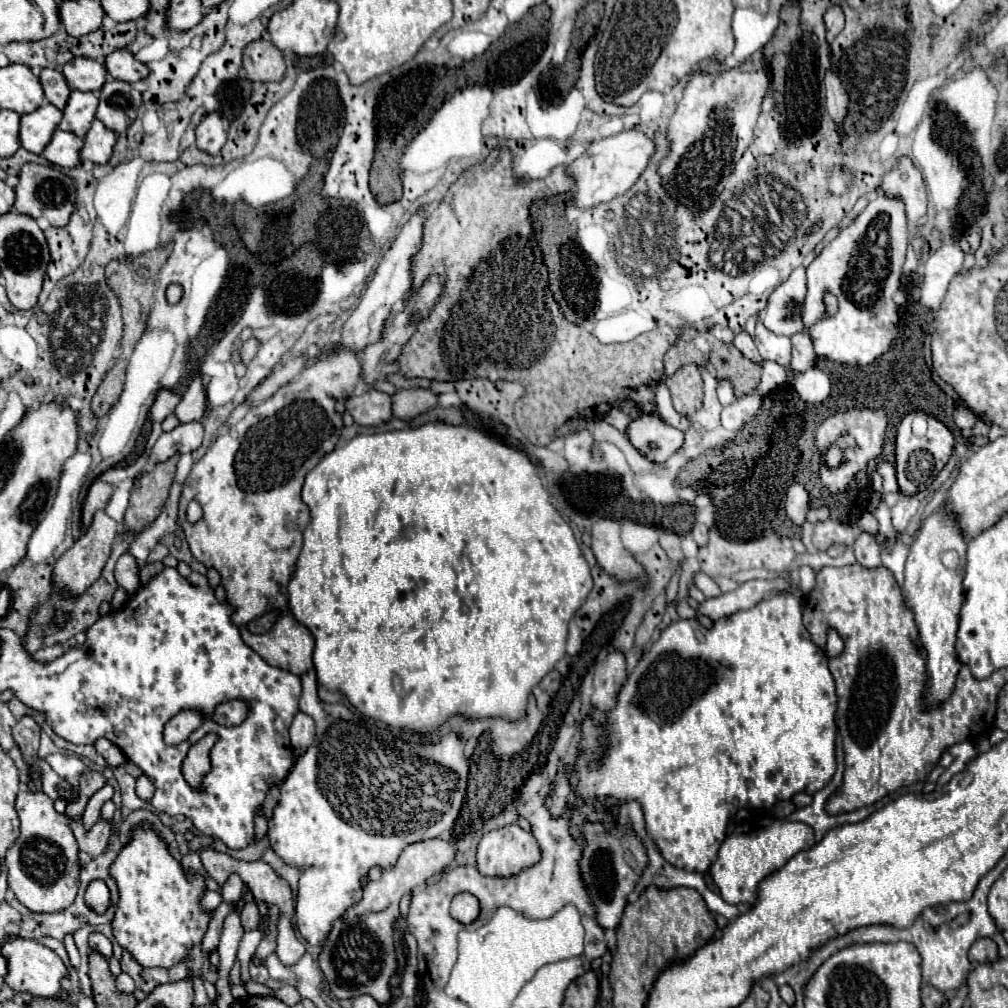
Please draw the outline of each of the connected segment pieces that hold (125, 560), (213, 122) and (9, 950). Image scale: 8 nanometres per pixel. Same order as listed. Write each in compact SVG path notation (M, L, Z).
M122 554L116 562L114 576L118 585L132 595L141 586L139 568L130 554Z
M218 112L206 114L200 126L196 128L196 148L212 156L218 154L226 142L226 130L228 124Z
M10 938L4 942L2 952L8 958L8 976L6 984L14 992L28 992L32 996L42 996L42 998L58 998L62 990L62 980L68 976L68 968L60 960L60 956L40 944L38 940L22 940L22 938Z

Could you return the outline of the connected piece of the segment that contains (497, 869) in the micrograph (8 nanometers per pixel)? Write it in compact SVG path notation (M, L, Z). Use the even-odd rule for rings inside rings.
M518 824L492 830L478 844L478 872L492 878L510 878L522 872L528 866L534 866L540 860L540 848L532 832L522 830Z

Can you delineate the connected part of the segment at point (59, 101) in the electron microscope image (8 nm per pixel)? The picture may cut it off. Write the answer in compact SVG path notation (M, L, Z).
M44 68L40 72L40 82L44 86L44 96L48 102L52 102L56 108L64 110L68 96L70 96L70 88L64 82L64 74L52 68Z

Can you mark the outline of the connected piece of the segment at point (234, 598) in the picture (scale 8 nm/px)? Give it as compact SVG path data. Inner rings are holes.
M418 212L410 218L410 222L402 228L400 236L394 240L392 248L382 258L374 278L370 280L366 292L360 298L360 304L352 312L352 316L342 326L340 340L334 344L334 350L322 350L312 364L308 364L292 382L284 384L280 390L274 392L274 396L266 398L258 406L252 406L246 416L228 428L226 434L222 434L210 450L192 466L188 478L186 478L186 492L182 486L180 496L180 510L178 518L182 522L186 540L190 544L192 556L200 560L206 568L216 568L222 576L222 586L226 588L226 598L236 610L234 624L240 628L244 642L256 650L268 664L278 666L282 670L288 670L292 674L302 676L312 668L312 634L306 626L296 622L296 618L288 610L288 582L292 578L296 558L302 550L302 534L304 528L310 522L310 510L304 506L300 492L306 474L324 458L324 454L332 452L342 430L342 414L346 410L346 400L354 396L356 386L362 380L362 366L358 360L358 352L370 346L372 342L378 342L382 338L382 330L392 316L392 310L400 300L406 296L412 284L412 256L416 254L420 242L422 242L422 224L424 224L424 212ZM190 500L196 500L202 506L202 518L196 524L190 524L186 520L186 506ZM278 608L282 610L278 622L268 634L252 634L248 630L248 624L266 614L268 610Z

